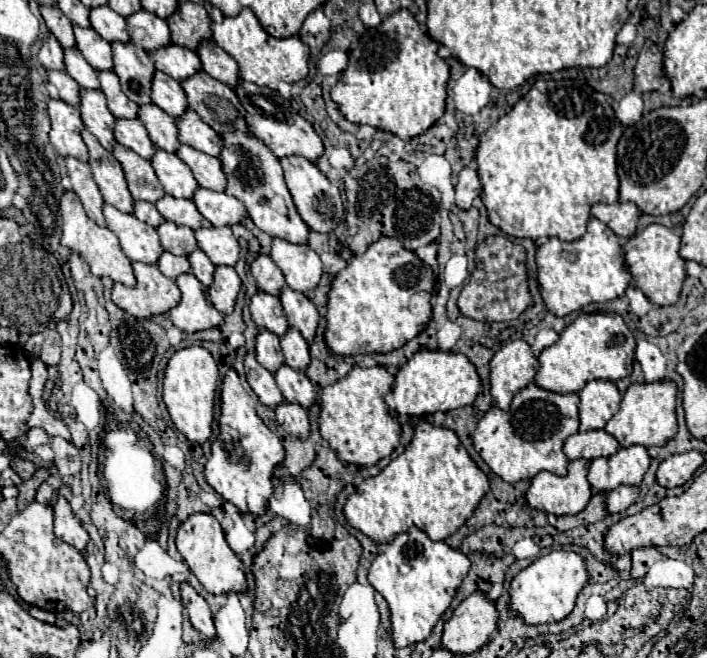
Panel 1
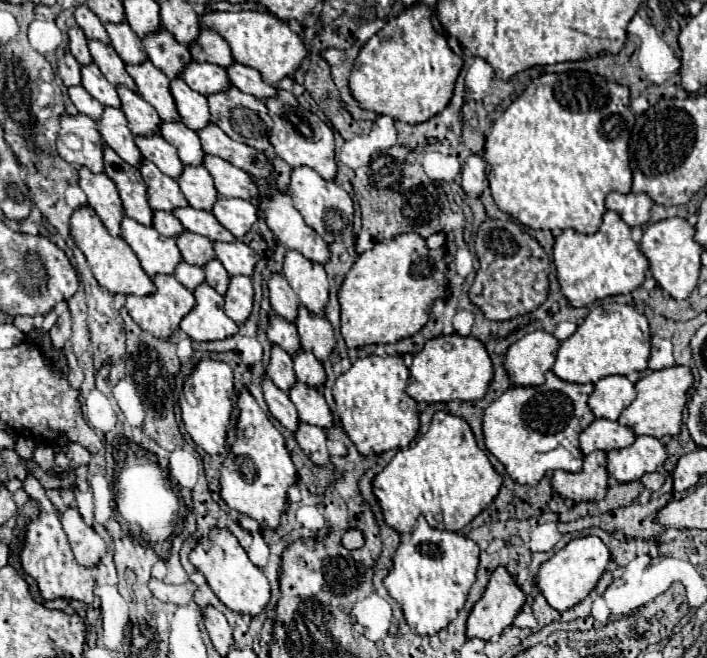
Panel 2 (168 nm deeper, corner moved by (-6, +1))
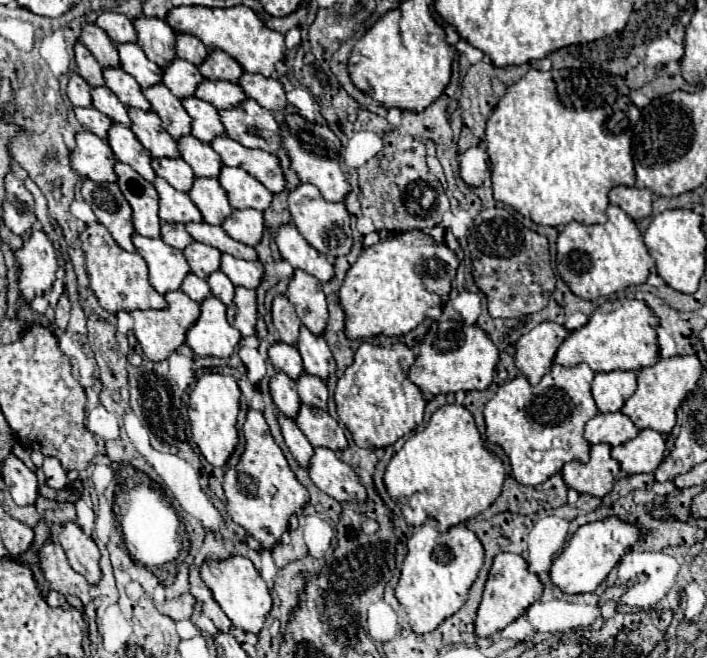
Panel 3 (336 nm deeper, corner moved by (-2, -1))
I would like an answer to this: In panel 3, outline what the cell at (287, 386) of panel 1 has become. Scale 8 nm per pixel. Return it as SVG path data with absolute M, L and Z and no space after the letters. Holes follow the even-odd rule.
M302 404L296 424L312 446L326 446L330 450L344 450L348 446L342 426L326 410Z

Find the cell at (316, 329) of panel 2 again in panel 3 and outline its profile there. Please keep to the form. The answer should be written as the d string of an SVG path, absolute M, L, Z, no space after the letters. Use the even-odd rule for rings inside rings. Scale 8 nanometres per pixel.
M300 326L300 336L296 342L296 348L302 354L304 370L308 374L314 374L314 376L326 380L334 372L336 362L332 358L332 352L330 352L324 336L310 334L310 330L306 330L306 326Z

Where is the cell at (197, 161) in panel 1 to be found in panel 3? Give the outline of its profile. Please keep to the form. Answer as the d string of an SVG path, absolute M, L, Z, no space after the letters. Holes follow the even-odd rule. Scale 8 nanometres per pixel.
M222 166L222 174L218 176L218 182L226 190L226 196L232 208L264 210L272 202L272 192L266 190L262 182L246 174L246 170L242 168Z

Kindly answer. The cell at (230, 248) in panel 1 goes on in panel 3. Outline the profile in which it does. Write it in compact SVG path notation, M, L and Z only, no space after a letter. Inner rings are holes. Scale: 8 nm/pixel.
M222 254L222 264L220 270L232 280L234 286L244 286L244 288L256 288L262 280L262 264L258 260L242 260L234 258L230 254Z

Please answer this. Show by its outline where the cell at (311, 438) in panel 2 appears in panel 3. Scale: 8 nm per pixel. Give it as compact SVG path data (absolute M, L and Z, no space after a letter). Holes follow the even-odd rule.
M322 446L314 448L308 470L312 482L338 502L362 504L366 500L366 490L360 486L356 472L348 464L344 464L332 450L326 450Z

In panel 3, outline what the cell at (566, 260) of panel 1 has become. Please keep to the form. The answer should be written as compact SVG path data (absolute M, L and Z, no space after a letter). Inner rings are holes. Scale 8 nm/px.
M608 206L608 220L604 224L584 226L570 222L558 234L558 272L572 294L584 300L610 296L628 286L644 284L654 266L636 222L618 206Z

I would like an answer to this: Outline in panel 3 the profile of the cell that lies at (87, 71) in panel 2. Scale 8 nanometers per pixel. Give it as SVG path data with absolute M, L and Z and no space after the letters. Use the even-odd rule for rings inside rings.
M94 86L90 90L90 94L92 94L92 106L96 110L110 116L114 122L122 122L122 124L130 126L126 106L122 106L122 102L118 102L118 98L114 98L114 94L110 94L110 90L106 90L106 86Z

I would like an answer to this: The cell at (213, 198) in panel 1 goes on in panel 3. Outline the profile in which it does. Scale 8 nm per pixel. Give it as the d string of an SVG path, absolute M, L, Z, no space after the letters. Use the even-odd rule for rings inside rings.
M254 208L232 210L230 218L226 218L222 228L234 240L248 244L248 246L256 246L264 232L264 218L262 218L262 212Z

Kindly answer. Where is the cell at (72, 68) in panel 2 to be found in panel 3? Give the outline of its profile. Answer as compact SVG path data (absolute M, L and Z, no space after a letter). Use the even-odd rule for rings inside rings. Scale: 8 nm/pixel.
M76 72L70 74L68 80L68 88L66 94L70 98L70 102L74 106L92 106L92 98L90 98L90 84Z

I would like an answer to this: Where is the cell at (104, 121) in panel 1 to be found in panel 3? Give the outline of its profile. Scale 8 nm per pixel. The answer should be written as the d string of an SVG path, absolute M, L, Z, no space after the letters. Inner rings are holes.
M114 122L108 130L108 144L114 152L114 156L132 166L142 178L146 178L148 182L154 182L154 170L150 166L150 152L136 140L136 136L132 134L132 130L128 126L122 126L118 122Z

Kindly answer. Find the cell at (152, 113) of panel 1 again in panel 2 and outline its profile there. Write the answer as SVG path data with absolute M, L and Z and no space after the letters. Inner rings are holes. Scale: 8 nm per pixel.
M164 122L164 124L160 124L160 134L166 142L170 142L178 150L178 156L186 166L204 164L206 154L202 150L200 138L194 130L186 128L182 122Z

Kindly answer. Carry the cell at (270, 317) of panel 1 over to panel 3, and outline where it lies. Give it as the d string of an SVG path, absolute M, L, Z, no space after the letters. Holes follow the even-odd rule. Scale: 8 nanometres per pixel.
M276 342L268 350L268 358L274 364L276 370L286 372L292 380L296 380L302 374L302 358L296 346L290 346L286 342Z

